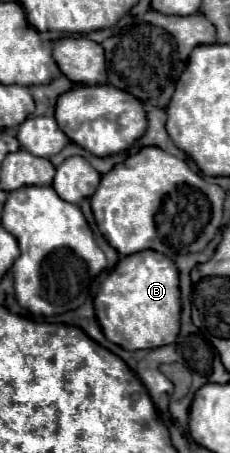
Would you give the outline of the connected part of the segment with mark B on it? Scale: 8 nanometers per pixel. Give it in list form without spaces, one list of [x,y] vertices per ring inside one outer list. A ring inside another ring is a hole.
[[[139,251],[127,255],[119,259],[113,273],[103,281],[95,305],[105,337],[127,351],[155,349],[175,343],[181,317],[179,273],[163,253]]]

